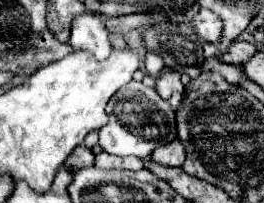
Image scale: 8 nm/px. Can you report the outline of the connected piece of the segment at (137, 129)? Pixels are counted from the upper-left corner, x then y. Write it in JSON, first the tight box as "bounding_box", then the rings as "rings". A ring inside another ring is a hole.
{"bounding_box":[99,81,177,159],"rings":[[[137,81],[127,83],[127,87],[121,87],[109,99],[107,115],[109,115],[109,121],[99,131],[99,145],[103,151],[111,155],[119,155],[119,157],[135,155],[139,159],[145,159],[145,157],[151,157],[151,153],[157,147],[167,145],[177,137],[175,111],[171,111],[171,105],[163,101],[153,87],[145,87],[143,83],[137,83]]]}

